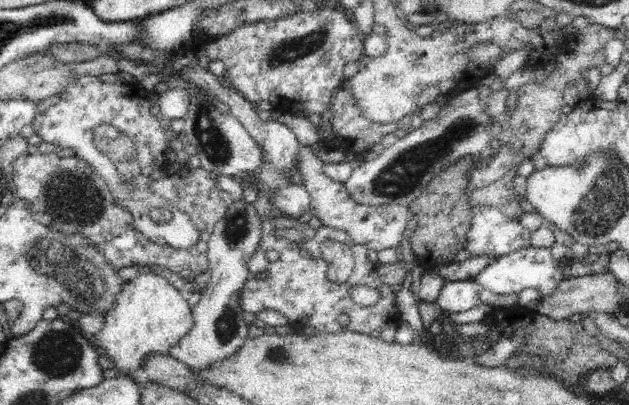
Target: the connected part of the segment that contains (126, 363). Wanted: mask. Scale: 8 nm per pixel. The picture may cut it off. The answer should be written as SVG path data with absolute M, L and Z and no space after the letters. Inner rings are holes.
M147 271L126 281L104 315L103 327L95 334L95 339L105 349L105 355L113 360L119 376L134 379L143 389L143 384L151 383L142 378L145 357L151 353L170 355L171 347L189 333L193 324L187 300L165 278Z

